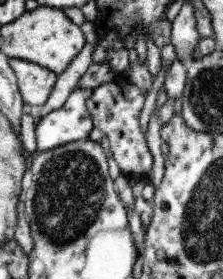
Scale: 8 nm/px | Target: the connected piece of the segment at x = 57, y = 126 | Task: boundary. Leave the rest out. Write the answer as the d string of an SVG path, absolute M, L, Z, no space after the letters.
M74 88L60 109L35 120L34 133L39 151L88 138L94 125L86 105L86 88Z

